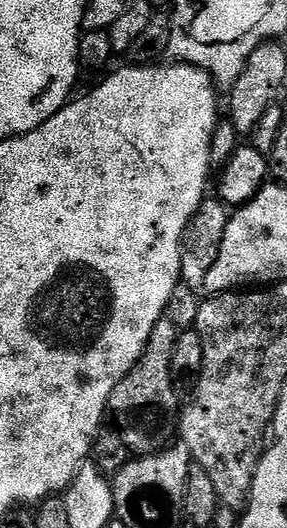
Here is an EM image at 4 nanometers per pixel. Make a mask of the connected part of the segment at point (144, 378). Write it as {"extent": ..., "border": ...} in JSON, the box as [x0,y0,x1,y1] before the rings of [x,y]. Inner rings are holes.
{"extent":[108,319,182,457],"border":[[[165,319],[158,322],[140,361],[126,375],[126,379],[114,387],[108,400],[111,420],[112,417],[116,420],[115,432],[124,440],[129,454],[136,457],[161,453],[173,444],[177,436],[182,412],[182,400],[175,393],[176,381],[172,378],[177,336],[178,330],[172,321]]]}

